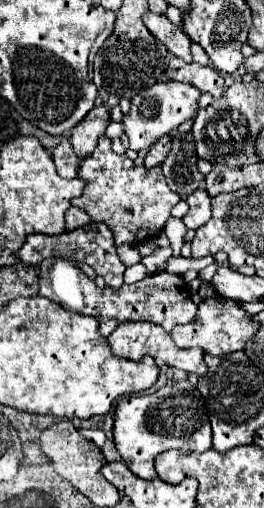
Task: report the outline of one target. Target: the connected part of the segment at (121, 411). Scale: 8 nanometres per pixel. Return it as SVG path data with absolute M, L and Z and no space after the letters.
M183 379L183 381L169 381L165 387L161 387L151 395L121 397L115 407L113 441L125 465L141 479L157 477L153 459L161 451L169 449L207 451L211 447L211 425L197 387L193 387L189 379Z

